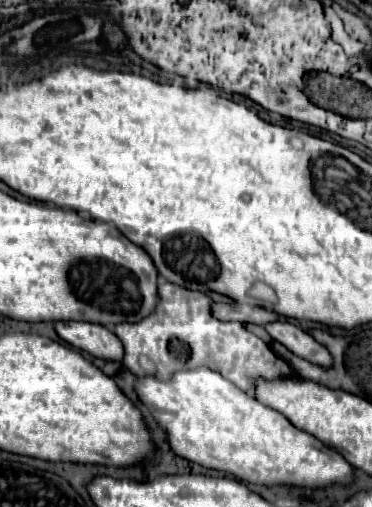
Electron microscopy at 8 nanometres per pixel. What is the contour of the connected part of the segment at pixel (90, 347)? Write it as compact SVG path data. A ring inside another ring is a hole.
M60 320L60 322L54 322L54 330L70 346L84 350L96 358L122 360L124 356L124 348L118 336L114 336L114 332L102 324Z

